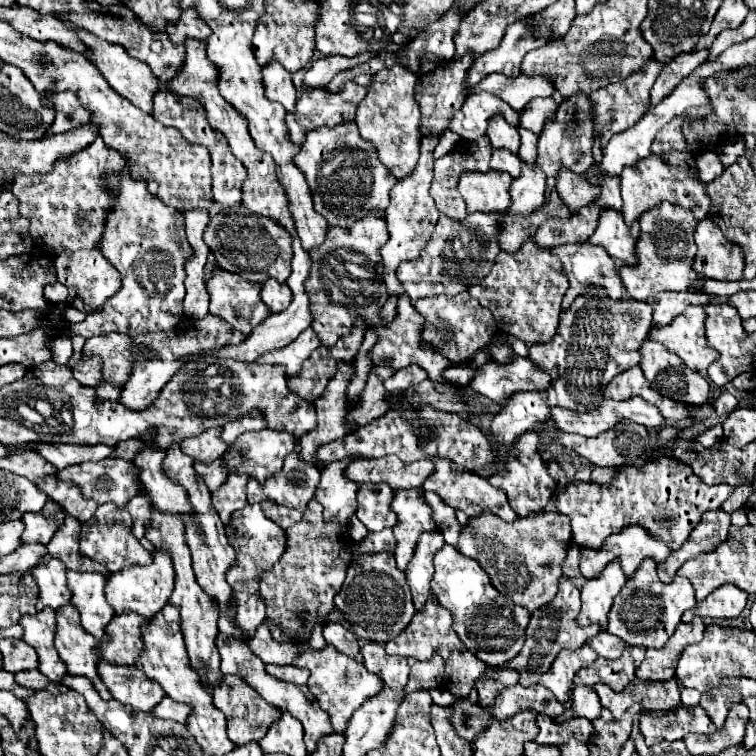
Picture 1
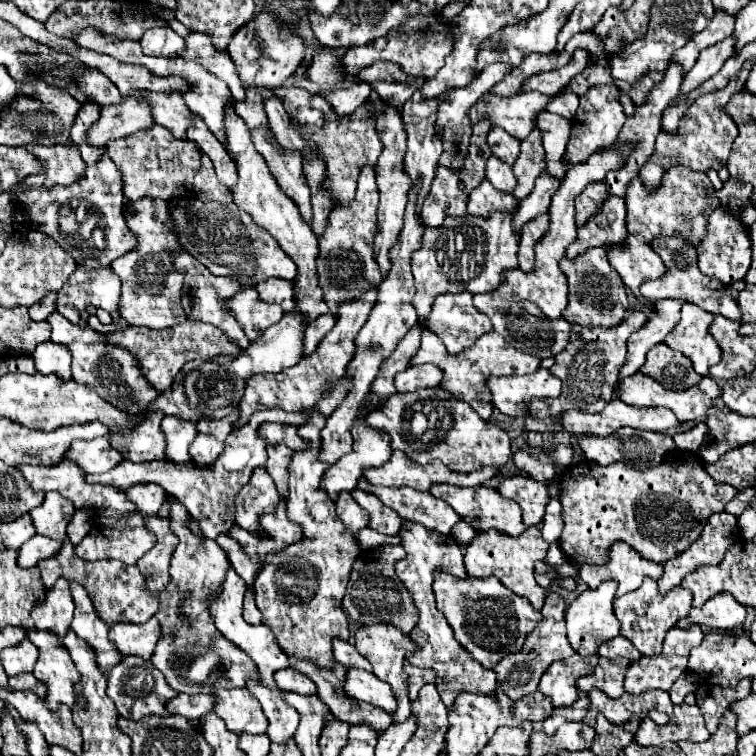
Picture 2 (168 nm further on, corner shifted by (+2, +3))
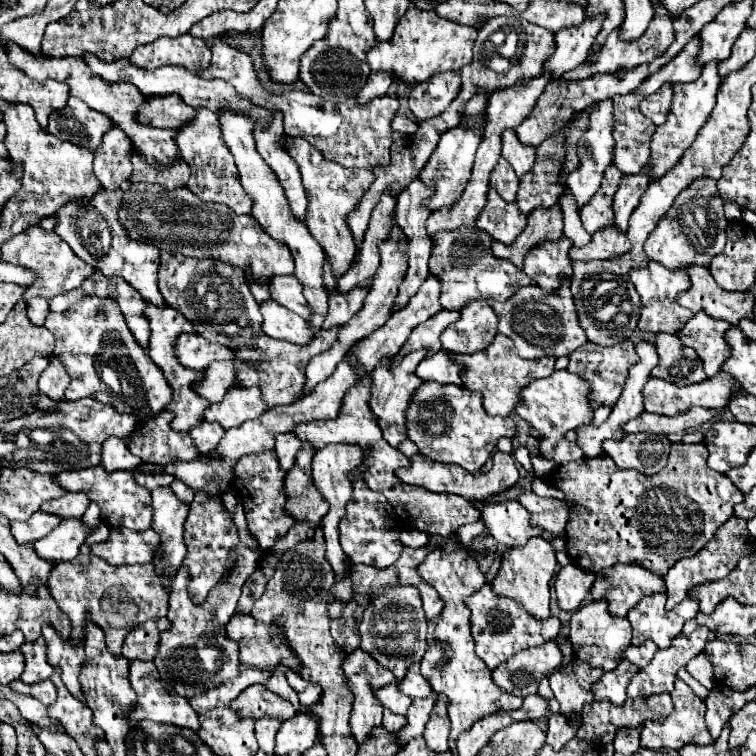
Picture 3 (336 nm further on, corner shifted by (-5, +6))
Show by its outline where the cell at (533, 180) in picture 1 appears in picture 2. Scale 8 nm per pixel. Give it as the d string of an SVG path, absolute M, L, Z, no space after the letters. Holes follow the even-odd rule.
M494 213L488 219L472 215L448 217L442 227L426 227L420 249L412 253L412 275L416 285L414 309L426 319L436 295L496 291L504 281L504 271L518 269L516 253L518 235L512 229L512 215L506 213Z

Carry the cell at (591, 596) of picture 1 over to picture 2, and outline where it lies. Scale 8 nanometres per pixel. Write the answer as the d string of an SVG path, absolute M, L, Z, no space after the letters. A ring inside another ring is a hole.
M604 581L598 589L586 589L584 593L580 593L568 607L566 611L566 627L568 627L568 641L572 645L572 649L582 655L596 655L598 653L598 645L604 641L610 641L614 637L620 635L620 621L614 615L612 609L612 601L614 601L614 593L616 593L616 583L614 581Z

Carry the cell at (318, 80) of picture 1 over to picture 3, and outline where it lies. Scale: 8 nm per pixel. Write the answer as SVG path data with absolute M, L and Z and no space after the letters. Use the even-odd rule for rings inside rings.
M411 6L399 20L393 38L387 42L377 42L377 46L367 52L367 64L373 72L393 72L401 82L413 86L431 78L437 72L459 70L469 64L473 56L475 38L477 28L443 20L435 10L419 10Z

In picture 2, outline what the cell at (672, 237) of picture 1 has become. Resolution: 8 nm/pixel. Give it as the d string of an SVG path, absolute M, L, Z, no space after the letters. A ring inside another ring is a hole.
M676 235L674 239L668 237L660 237L652 243L652 249L662 257L664 265L666 265L666 273L664 277L656 279L656 281L646 281L640 287L640 293L646 299L658 301L658 299L680 299L686 303L694 303L698 307L702 307L704 311L710 311L712 315L724 315L726 319L732 321L740 321L740 307L736 307L736 299L732 297L730 289L720 285L716 279L706 277L704 273L700 273L698 265L696 265L696 251L692 245L688 245L684 239L680 239L680 235Z

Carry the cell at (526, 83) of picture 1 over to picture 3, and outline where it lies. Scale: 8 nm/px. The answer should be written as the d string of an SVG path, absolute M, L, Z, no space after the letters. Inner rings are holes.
M655 4L655 16L649 24L649 28L643 32L643 36L639 36L637 40L631 40L631 42L625 42L621 40L619 36L619 28L615 28L609 36L607 36L607 42L599 48L599 52L595 52L593 58L587 58L583 64L579 64L579 68L575 70L569 70L565 72L561 78L557 78L559 82L571 82L571 80L579 80L579 78L587 78L587 76L593 76L597 72L615 72L615 68L631 68L631 66L639 66L643 62L651 62L655 56L663 54L665 48L673 42L673 26L671 26L671 18L669 18L669 12L663 4Z

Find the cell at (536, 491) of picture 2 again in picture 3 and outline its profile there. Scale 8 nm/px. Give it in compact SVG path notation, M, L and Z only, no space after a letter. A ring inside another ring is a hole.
M521 492L519 502L531 512L533 526L539 526L555 536L565 534L565 524L569 520L569 508L571 508L567 500L541 498L533 492Z

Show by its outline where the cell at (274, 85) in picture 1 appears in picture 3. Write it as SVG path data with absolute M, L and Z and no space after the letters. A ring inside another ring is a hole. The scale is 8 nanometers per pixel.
M285 136L285 142L287 142L291 158L299 164L305 194L309 200L305 224L309 232L313 234L313 238L323 246L325 256L331 260L333 274L339 280L339 276L343 276L343 272L351 268L351 260L355 256L355 242L345 218L347 218L347 212L351 212L351 208L359 202L359 196L363 196L363 192L373 182L373 174L369 170L349 170L335 162L325 160L321 150L317 150L303 138Z

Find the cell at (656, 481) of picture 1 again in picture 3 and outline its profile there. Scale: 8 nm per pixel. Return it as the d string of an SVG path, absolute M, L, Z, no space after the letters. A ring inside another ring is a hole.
M675 442L671 448L667 466L653 476L617 468L609 456L581 458L555 468L549 482L563 490L567 502L573 504L567 522L567 554L575 566L589 572L599 572L619 562L639 562L643 568L665 576L667 568L671 568L677 560L695 556L695 552L699 552L699 548L711 540L719 524L733 516L733 506L743 500L743 494L725 474L707 466L709 452L705 444L701 442L685 446Z

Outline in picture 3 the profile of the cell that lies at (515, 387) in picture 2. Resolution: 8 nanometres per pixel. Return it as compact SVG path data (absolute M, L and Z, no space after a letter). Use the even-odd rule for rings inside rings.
M559 370L543 380L531 382L527 388L523 388L519 392L519 404L515 406L513 412L517 416L521 416L523 420L527 420L533 428L537 428L541 432L543 440L553 442L553 444L541 444L539 450L541 450L543 458L549 458L557 464L565 464L565 462L573 462L573 460L583 458L583 452L579 450L579 446L567 442L563 436L567 430L573 430L577 426L591 422L593 410L587 400L589 390L591 390L591 386L585 380L581 380L575 374L569 374L567 370Z

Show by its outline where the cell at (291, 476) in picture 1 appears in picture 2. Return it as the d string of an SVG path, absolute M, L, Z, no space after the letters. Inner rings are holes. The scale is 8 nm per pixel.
M282 443L272 447L268 445L268 461L266 461L266 471L274 479L276 489L280 495L288 497L288 463L292 459L292 449L284 447Z

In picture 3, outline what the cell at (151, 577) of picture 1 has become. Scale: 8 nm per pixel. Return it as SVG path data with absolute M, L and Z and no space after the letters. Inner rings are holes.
M163 488L153 494L153 530L161 536L163 564L179 568L187 554L183 540L183 520L187 518L187 506L179 502L171 488Z

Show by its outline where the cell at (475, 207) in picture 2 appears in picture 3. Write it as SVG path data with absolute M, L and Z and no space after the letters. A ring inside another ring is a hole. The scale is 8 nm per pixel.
M489 188L487 194L487 204L483 206L477 226L491 232L491 236L503 244L511 244L515 236L525 228L527 216L519 212L515 202L505 202L495 188Z

